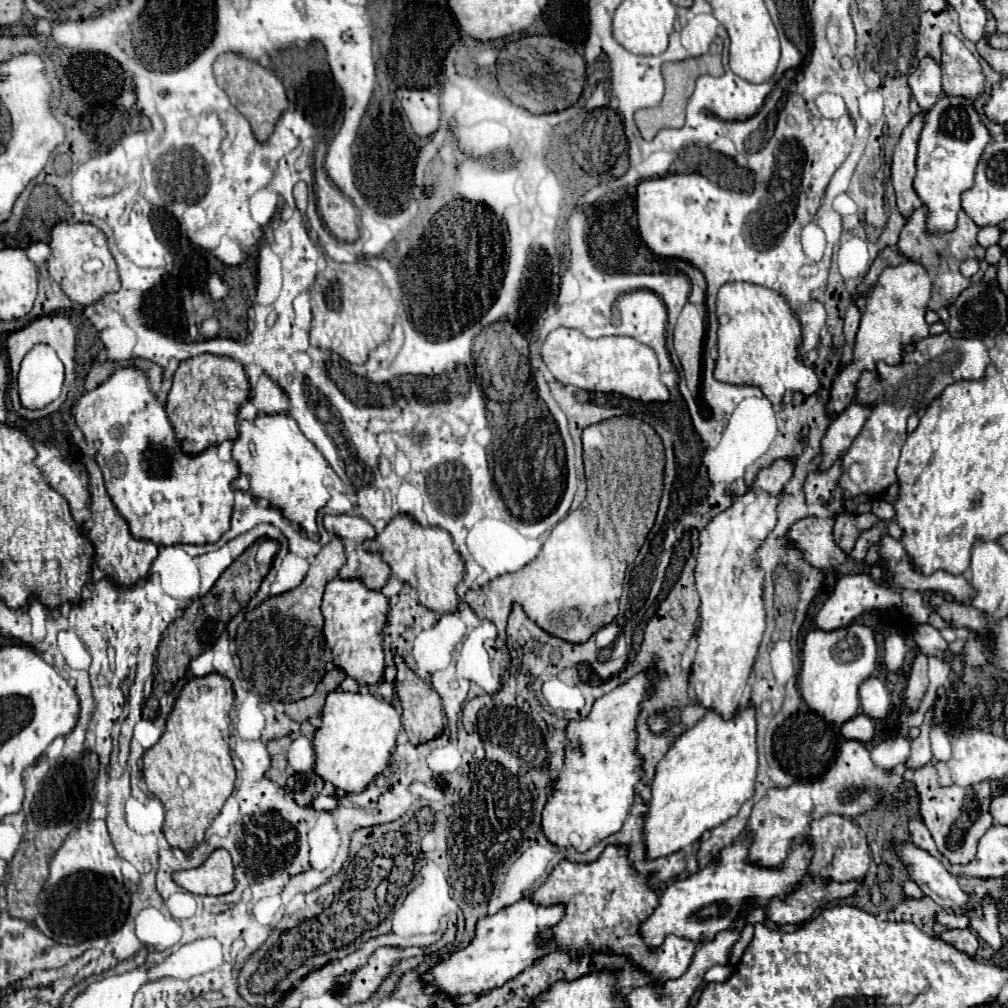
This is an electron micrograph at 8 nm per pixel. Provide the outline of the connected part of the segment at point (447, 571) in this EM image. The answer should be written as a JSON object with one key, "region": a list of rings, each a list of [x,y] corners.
{"region":[[[396,515],[376,539],[366,541],[364,549],[370,553],[380,553],[390,565],[392,575],[418,591],[420,603],[440,615],[454,613],[458,607],[456,585],[464,575],[464,561],[458,551],[454,551],[452,537],[448,531],[438,527],[424,527],[410,515]]]}

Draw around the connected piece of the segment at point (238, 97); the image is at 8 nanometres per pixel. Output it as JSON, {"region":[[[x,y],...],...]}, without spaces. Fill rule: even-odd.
{"region":[[[238,53],[220,55],[214,61],[214,75],[216,75],[218,85],[230,97],[232,105],[250,121],[256,139],[266,141],[274,129],[274,123],[278,121],[282,111],[288,107],[288,99],[286,99],[282,81],[270,69],[262,67],[256,61],[248,61],[246,57],[240,57]]]}

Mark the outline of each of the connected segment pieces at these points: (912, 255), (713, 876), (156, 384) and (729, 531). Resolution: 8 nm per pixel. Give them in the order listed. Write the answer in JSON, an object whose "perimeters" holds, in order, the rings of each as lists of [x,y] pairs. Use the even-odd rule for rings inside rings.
{"perimeters":[[[[922,207],[922,209],[916,209],[908,217],[908,221],[900,233],[900,239],[898,239],[898,249],[900,249],[900,253],[904,253],[904,257],[908,261],[916,261],[916,263],[924,265],[924,269],[932,275],[932,299],[928,303],[928,309],[938,311],[942,307],[948,307],[968,285],[972,285],[972,279],[966,279],[960,273],[960,263],[964,259],[968,259],[968,257],[980,259],[980,271],[976,273],[974,281],[982,279],[982,275],[988,269],[988,263],[984,261],[984,249],[976,241],[976,233],[980,229],[964,211],[958,213],[958,227],[944,235],[928,235],[926,233],[926,213],[928,213],[928,209]]],[[[744,833],[734,845],[724,847],[718,853],[720,863],[712,863],[694,875],[670,883],[662,891],[660,905],[654,909],[652,917],[648,917],[644,925],[640,925],[640,933],[644,933],[644,941],[648,941],[652,949],[656,949],[656,945],[660,945],[660,941],[664,941],[664,937],[668,935],[688,937],[688,941],[694,943],[710,941],[718,931],[728,929],[738,919],[746,903],[752,899],[756,901],[756,907],[746,917],[746,921],[750,921],[752,925],[764,921],[766,919],[764,907],[768,905],[768,901],[774,897],[784,899],[784,895],[790,893],[802,881],[802,877],[806,875],[806,867],[812,859],[812,851],[802,841],[794,841],[792,851],[782,869],[760,869],[758,865],[750,865],[746,861],[748,847],[750,847],[750,835]]],[[[134,359],[132,361],[136,367],[140,367],[142,371],[146,371],[148,375],[148,383],[152,387],[152,391],[156,393],[160,389],[160,383],[162,383],[162,375],[164,375],[164,369],[152,361],[146,361],[146,359]]],[[[786,459],[774,461],[770,467],[758,473],[752,491],[742,497],[736,497],[732,507],[716,515],[700,535],[700,555],[696,565],[696,587],[700,595],[700,617],[696,623],[698,649],[692,663],[690,683],[696,691],[696,701],[700,701],[700,705],[704,705],[706,709],[720,713],[720,717],[724,719],[732,717],[738,709],[738,699],[746,687],[746,681],[750,677],[758,653],[758,643],[766,629],[766,613],[762,605],[764,573],[754,565],[754,551],[760,547],[760,543],[776,525],[776,505],[780,501],[782,487],[790,481],[790,477],[792,477],[792,463]]]]}

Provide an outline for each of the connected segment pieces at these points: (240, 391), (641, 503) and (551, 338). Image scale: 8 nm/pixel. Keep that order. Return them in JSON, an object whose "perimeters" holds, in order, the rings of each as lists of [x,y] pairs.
{"perimeters":[[[[198,355],[180,363],[174,373],[174,383],[168,393],[166,413],[186,453],[200,453],[210,445],[220,445],[226,439],[236,439],[238,409],[250,397],[250,383],[244,367],[230,357]]],[[[628,415],[600,421],[600,425],[590,425],[582,433],[582,445],[584,445],[584,467],[588,477],[586,481],[588,495],[582,501],[582,505],[576,511],[568,513],[554,527],[554,531],[550,533],[548,541],[544,543],[542,551],[536,555],[534,561],[530,561],[526,567],[522,567],[516,573],[500,575],[488,581],[478,591],[468,591],[470,593],[468,601],[472,609],[476,609],[480,617],[484,611],[484,619],[496,625],[500,645],[506,639],[504,635],[506,619],[514,601],[522,603],[526,615],[534,623],[538,623],[550,635],[570,643],[588,641],[600,627],[608,625],[618,615],[618,601],[622,595],[622,581],[624,581],[626,567],[630,561],[636,559],[658,513],[658,503],[662,497],[664,447],[662,447],[662,439],[656,435],[656,431],[648,423]]],[[[558,327],[546,337],[542,347],[542,359],[550,373],[564,385],[574,385],[586,391],[620,393],[624,397],[638,399],[644,403],[670,399],[666,385],[660,381],[656,353],[648,349],[648,345],[632,337],[588,339],[576,329]]]]}

